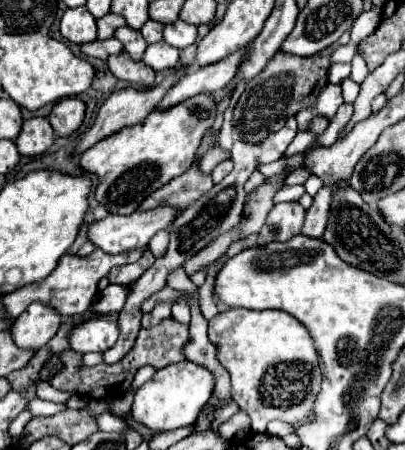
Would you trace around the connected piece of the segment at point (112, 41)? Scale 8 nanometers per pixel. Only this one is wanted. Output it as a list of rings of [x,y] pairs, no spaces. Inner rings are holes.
[[[109,38],[109,40],[95,40],[89,44],[81,44],[81,52],[93,58],[101,58],[107,60],[113,54],[119,54],[123,50],[123,44],[117,38]]]

